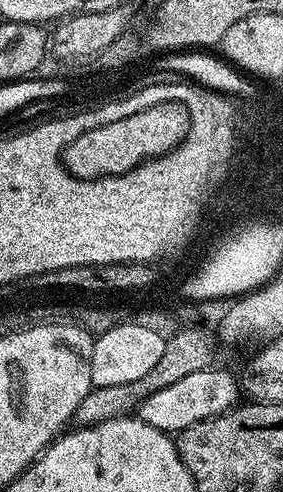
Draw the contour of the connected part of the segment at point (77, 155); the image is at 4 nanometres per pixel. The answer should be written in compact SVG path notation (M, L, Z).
M155 103L152 107L146 107L141 113L133 113L130 121L101 125L97 129L81 133L81 137L77 137L64 149L61 162L67 168L67 173L74 175L76 179L103 179L106 175L124 175L147 160L155 159L167 151L173 151L187 136L188 124L179 123L179 119L187 118L187 109L182 103Z

